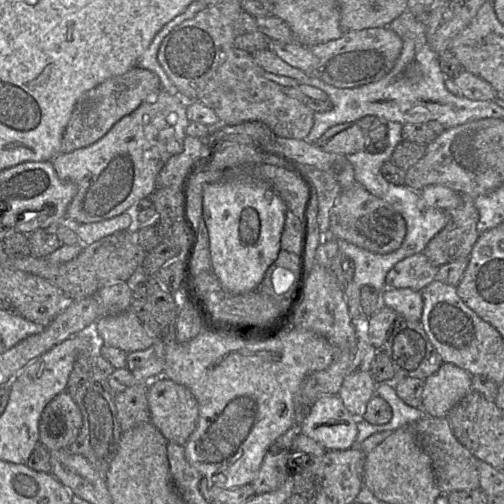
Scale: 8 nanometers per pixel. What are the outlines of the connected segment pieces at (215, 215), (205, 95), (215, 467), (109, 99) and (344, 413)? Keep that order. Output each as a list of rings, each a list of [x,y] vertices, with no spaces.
[[[219,181],[204,185],[202,218],[209,236],[211,271],[228,292],[255,289],[276,260],[287,207],[267,183]]]
[[[231,49],[225,61],[218,67],[214,76],[198,94],[196,101],[211,108],[220,121],[226,125],[236,125],[243,122],[261,122],[267,125],[276,137],[305,140],[314,123],[314,111],[300,100],[288,96],[284,87],[264,77],[265,71],[256,64],[252,55],[244,50]]]
[[[294,327],[266,341],[245,341],[233,336],[209,333],[201,330],[196,337],[186,343],[166,342],[163,376],[187,387],[198,402],[199,415],[197,425],[184,445],[185,456],[189,464],[195,468],[202,477],[208,479],[208,481],[219,488],[232,489],[250,485],[258,475],[264,456],[271,444],[286,432],[290,430],[293,430],[293,432],[297,431],[295,427],[295,398],[301,384],[311,373],[326,369],[334,358],[335,349],[325,337],[311,331],[296,329]]]
[[[136,66],[120,76],[109,78],[88,90],[74,105],[63,134],[60,153],[70,153],[97,142],[116,122],[132,113],[146,100],[155,98],[160,90],[161,83],[157,75]]]
[[[326,395],[315,401],[300,425],[299,432],[320,443],[326,450],[347,450],[354,447],[358,429],[353,416],[337,395]]]

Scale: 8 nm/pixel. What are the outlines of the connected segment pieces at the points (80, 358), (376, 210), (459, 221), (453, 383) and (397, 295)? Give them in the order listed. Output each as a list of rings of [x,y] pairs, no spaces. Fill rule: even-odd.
[[[96,346],[81,351],[74,362],[69,375],[66,390],[79,407],[83,423],[76,440],[68,446],[68,450],[84,456],[100,474],[105,476],[114,458],[123,430],[121,429],[114,398],[108,388],[107,379],[99,371],[96,364]]]
[[[358,183],[342,191],[330,211],[330,237],[344,240],[375,254],[396,251],[402,245],[405,235],[406,222],[401,214]]]
[[[464,196],[464,202],[460,206],[443,211],[447,216],[446,225],[422,252],[437,268],[458,259],[468,259],[479,237],[479,213],[472,198]]]
[[[443,363],[439,370],[425,379],[421,408],[425,414],[444,418],[472,390],[472,375],[452,363]]]
[[[386,288],[382,292],[382,305],[395,310],[400,319],[420,321],[424,304],[421,291],[409,288]]]

